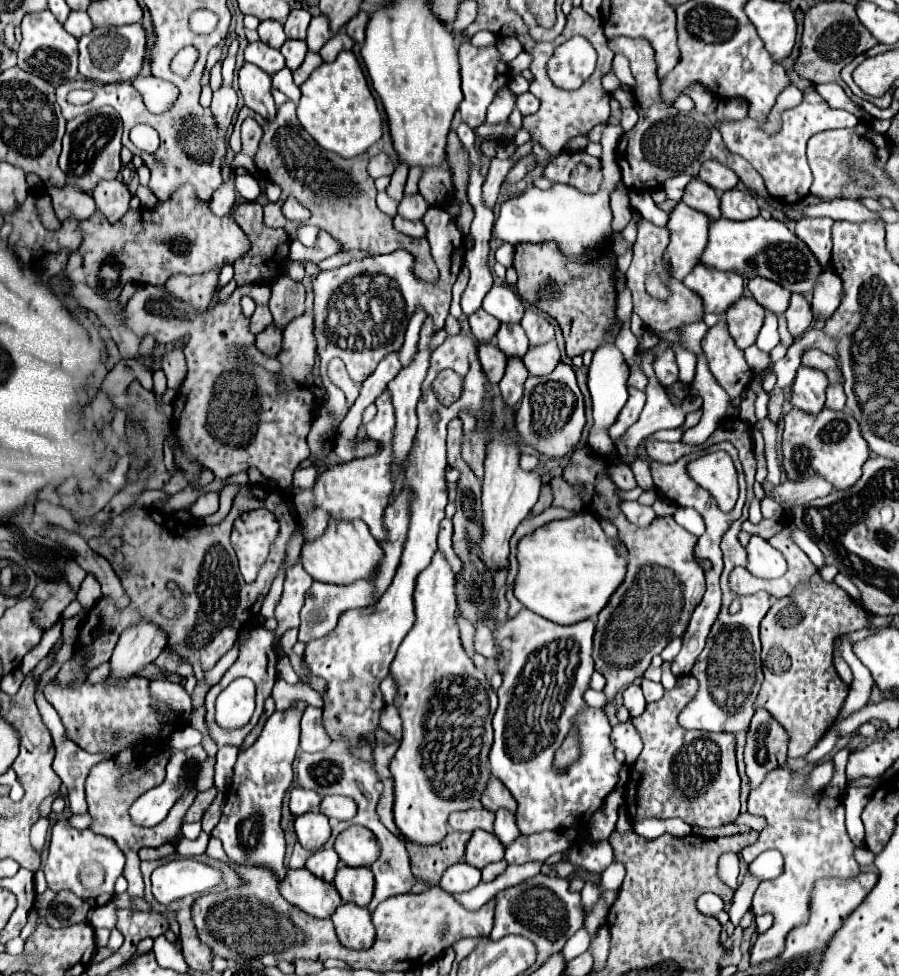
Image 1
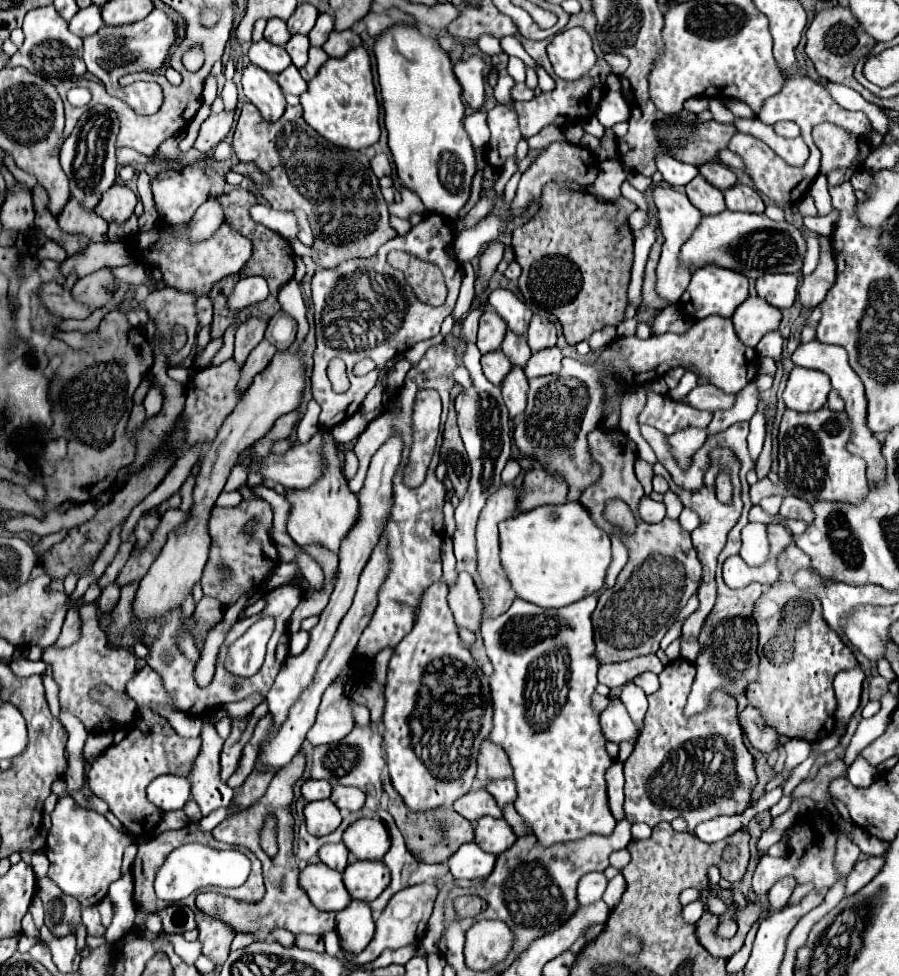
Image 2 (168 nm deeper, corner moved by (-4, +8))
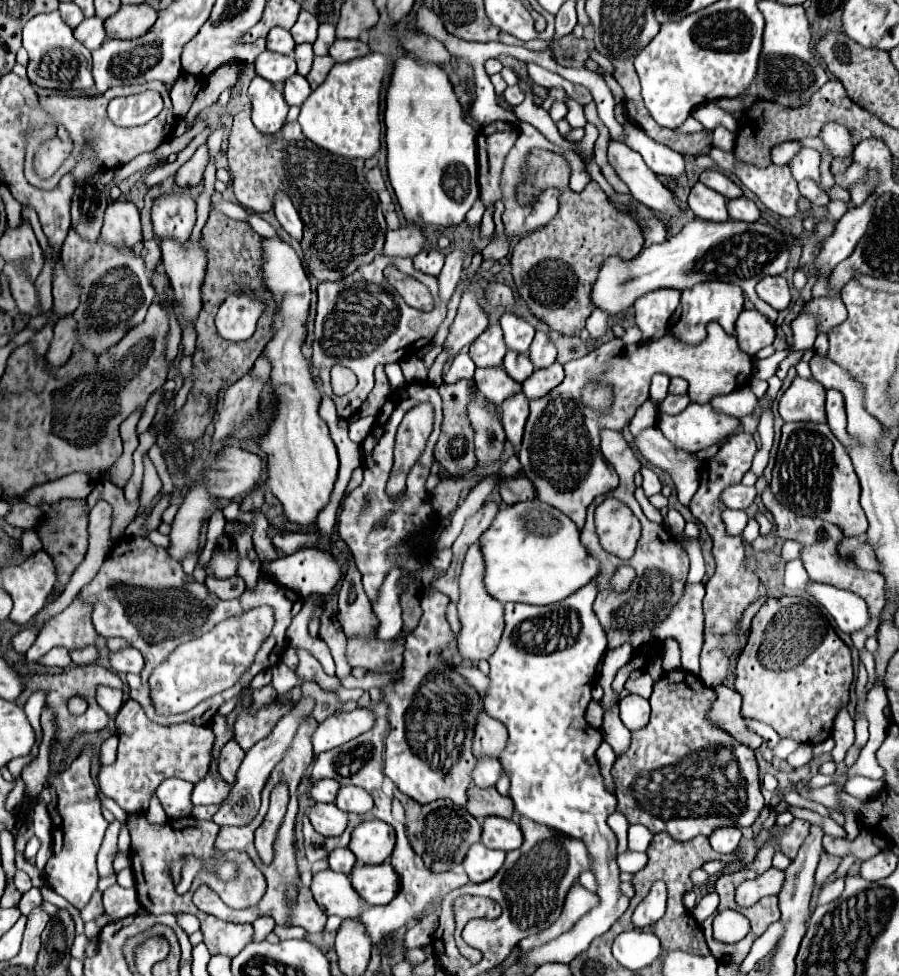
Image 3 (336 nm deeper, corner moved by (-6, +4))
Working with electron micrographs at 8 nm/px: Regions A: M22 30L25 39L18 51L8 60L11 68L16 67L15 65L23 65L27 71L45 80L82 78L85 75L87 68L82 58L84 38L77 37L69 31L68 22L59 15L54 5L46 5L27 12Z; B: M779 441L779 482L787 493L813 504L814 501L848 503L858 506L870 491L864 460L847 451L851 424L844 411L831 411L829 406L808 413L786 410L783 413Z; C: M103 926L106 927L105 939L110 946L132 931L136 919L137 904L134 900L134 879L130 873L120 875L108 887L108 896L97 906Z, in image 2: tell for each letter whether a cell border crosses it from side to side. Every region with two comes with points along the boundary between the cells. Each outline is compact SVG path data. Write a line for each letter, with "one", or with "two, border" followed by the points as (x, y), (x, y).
A: one
B: one
C: two, border (108, 895), (113, 905), (113, 916), (106, 928)

